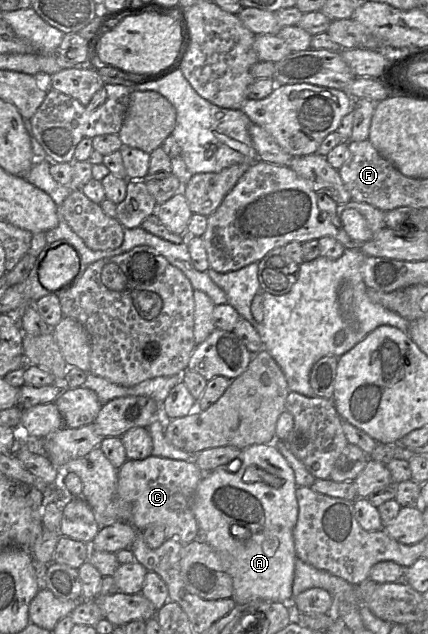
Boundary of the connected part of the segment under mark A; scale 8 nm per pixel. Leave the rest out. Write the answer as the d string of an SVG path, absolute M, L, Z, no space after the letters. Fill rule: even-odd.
M273 444L252 445L241 450L239 459L235 459L230 464L218 467L212 472L204 473L197 486L196 493L192 501L192 511L196 518L199 528L199 538L210 545L220 557L226 572L230 575L233 582L232 599L236 604L247 604L251 601L267 601L279 603L291 603L292 585L294 579L295 562L297 559L294 545L293 530L298 517L298 503L296 499L297 485L295 475L285 458L274 447Z

